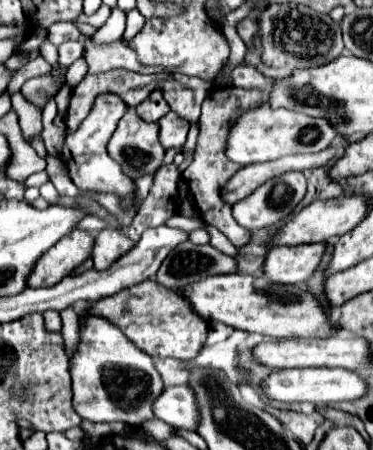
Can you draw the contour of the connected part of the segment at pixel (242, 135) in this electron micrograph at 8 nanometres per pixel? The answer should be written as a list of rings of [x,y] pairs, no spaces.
[[[262,102],[260,106],[242,112],[232,122],[226,138],[226,156],[240,166],[246,166],[254,162],[276,160],[280,156],[290,156],[290,154],[312,154],[328,148],[334,136],[336,130],[330,126],[330,122],[322,118],[312,118],[308,114],[286,108],[274,110],[268,102]]]

